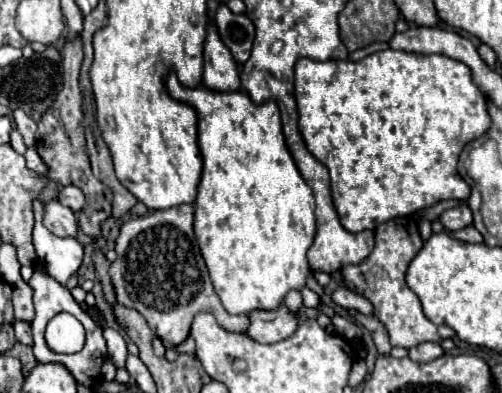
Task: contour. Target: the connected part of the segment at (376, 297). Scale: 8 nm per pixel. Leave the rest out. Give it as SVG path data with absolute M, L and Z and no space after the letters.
M409 216L395 218L395 220L389 220L389 222L381 224L379 228L375 228L375 248L365 262L361 262L357 266L345 266L341 270L343 284L349 290L365 296L369 302L373 302L373 306L375 306L373 314L387 326L391 344L401 346L401 348L413 348L421 342L439 342L441 344L443 340L455 336L455 332L451 328L435 326L433 322L427 320L427 316L423 316L419 298L405 284L407 264L415 258L415 254L419 252L421 246L423 246L423 240L419 236L417 220L413 220Z

